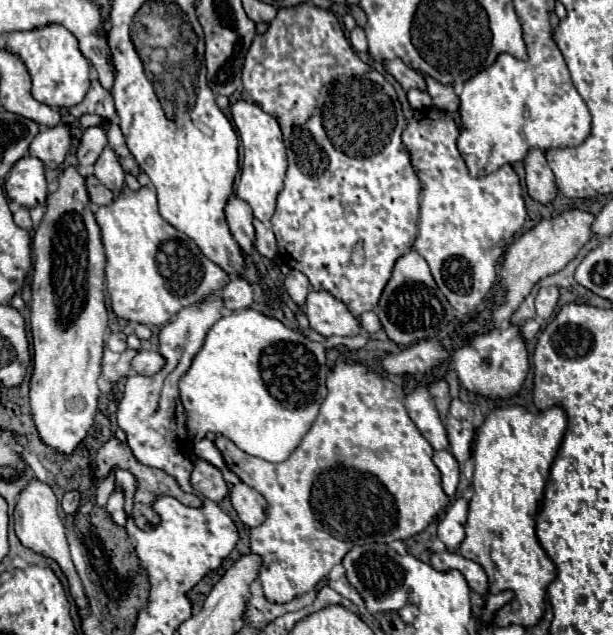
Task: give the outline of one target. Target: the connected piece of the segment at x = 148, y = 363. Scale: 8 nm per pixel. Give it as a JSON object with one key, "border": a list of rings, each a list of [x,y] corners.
{"border":[[[139,350],[135,354],[135,358],[131,360],[131,368],[143,376],[151,376],[151,374],[159,372],[161,366],[163,366],[163,356],[153,350]]]}

